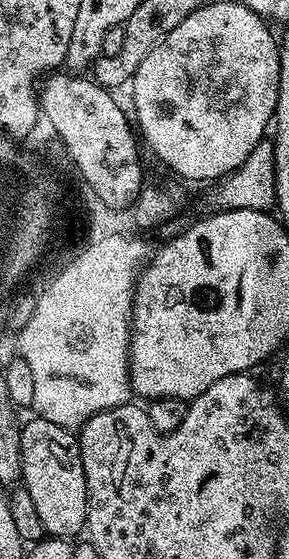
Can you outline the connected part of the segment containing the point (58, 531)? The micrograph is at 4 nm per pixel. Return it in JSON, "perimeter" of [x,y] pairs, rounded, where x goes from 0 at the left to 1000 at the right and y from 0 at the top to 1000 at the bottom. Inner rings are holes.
{"perimeter":[[[118,744],[111,751],[100,755],[90,751],[73,762],[73,860],[80,871],[107,886],[107,900],[121,900],[121,921],[135,921],[135,936],[149,936],[166,959],[263,962],[263,953],[294,946],[294,923],[308,905],[280,798],[270,784],[242,769],[190,764],[190,757],[135,744]]]}

